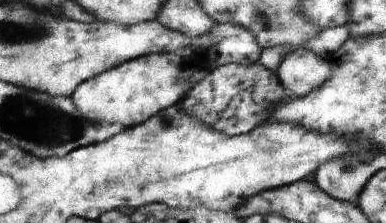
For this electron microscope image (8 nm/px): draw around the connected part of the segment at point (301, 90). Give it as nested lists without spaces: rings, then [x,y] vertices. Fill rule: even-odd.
[[[305,48],[289,52],[275,71],[292,97],[303,98],[330,80],[330,59],[318,57]]]

